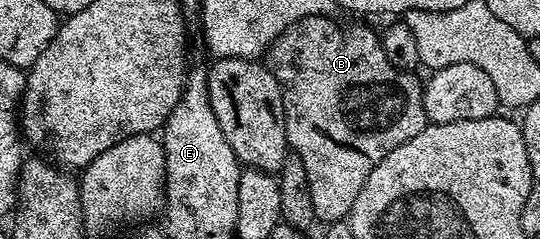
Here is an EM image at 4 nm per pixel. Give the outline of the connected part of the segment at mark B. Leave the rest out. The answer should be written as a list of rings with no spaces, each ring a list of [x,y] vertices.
[[[334,16],[301,19],[290,25],[267,48],[265,54],[265,64],[271,76],[277,78],[283,87],[283,114],[285,115],[287,144],[290,152],[299,157],[301,163],[305,163],[305,175],[309,175],[309,195],[313,195],[313,211],[316,218],[320,222],[323,221],[323,223],[344,220],[350,214],[353,203],[357,203],[357,195],[361,195],[361,187],[365,187],[373,167],[377,167],[377,163],[381,163],[381,159],[385,159],[385,155],[389,155],[389,151],[393,151],[401,143],[413,139],[413,135],[417,135],[417,131],[421,131],[429,124],[423,106],[423,85],[421,81],[415,78],[416,74],[414,72],[393,67],[393,63],[389,63],[389,59],[385,59],[380,34],[378,32],[374,33],[367,25],[342,25],[341,22],[335,20]]]

